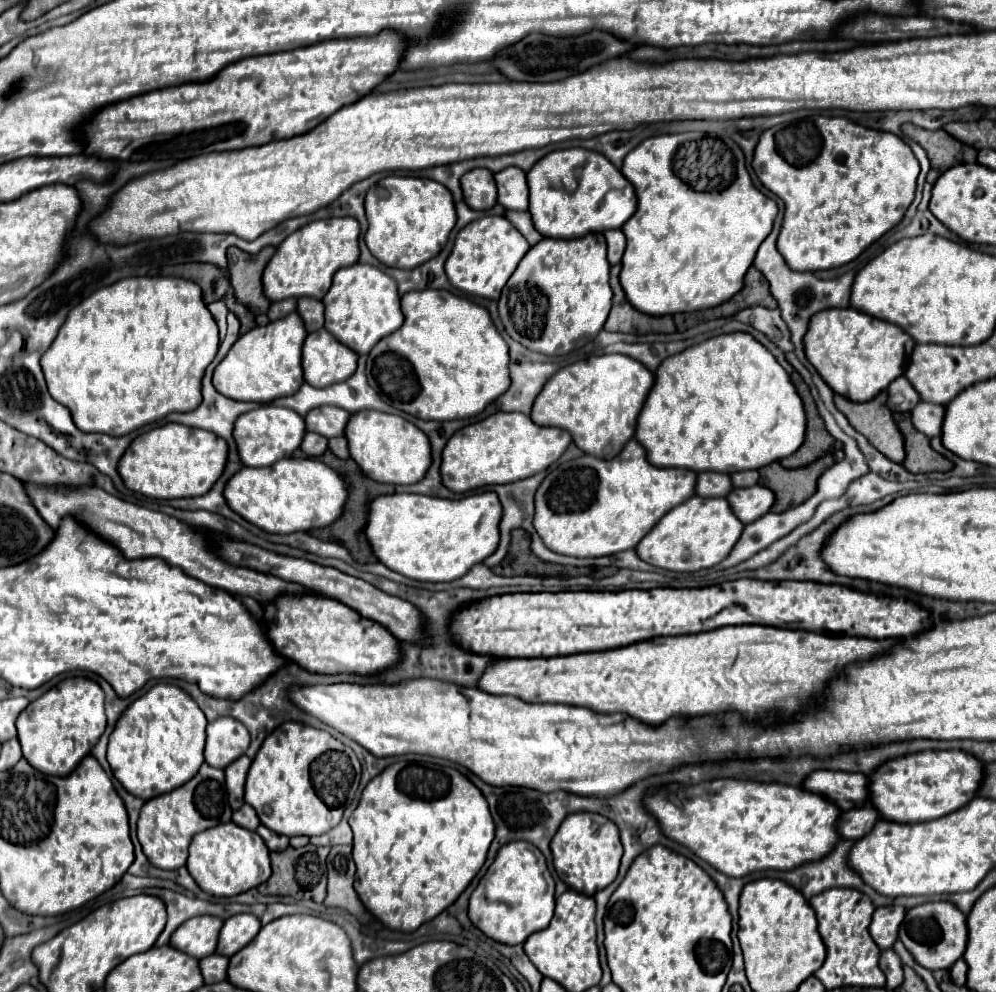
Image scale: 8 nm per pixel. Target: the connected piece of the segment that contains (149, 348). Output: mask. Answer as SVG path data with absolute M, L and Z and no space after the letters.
M175 276L125 278L97 290L77 304L57 338L41 356L49 394L69 408L83 432L125 436L171 412L189 412L201 404L201 378L219 350L217 324L207 310L199 284Z

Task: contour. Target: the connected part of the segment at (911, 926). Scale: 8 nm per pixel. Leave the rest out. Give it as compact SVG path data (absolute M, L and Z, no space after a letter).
M925 902L907 910L905 922L899 930L899 940L913 954L913 958L929 970L951 968L965 952L967 946L967 918L951 902Z

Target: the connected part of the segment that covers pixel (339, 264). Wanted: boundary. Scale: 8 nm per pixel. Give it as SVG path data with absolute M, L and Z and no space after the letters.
M355 218L313 220L295 230L285 242L277 246L275 256L263 272L263 290L269 300L311 296L321 300L331 288L333 274L339 268L351 266L359 260L359 222Z

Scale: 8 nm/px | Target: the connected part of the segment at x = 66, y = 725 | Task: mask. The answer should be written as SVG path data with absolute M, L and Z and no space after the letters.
M67 678L33 700L17 718L17 734L23 758L43 774L65 776L97 744L107 724L105 692L91 678Z

